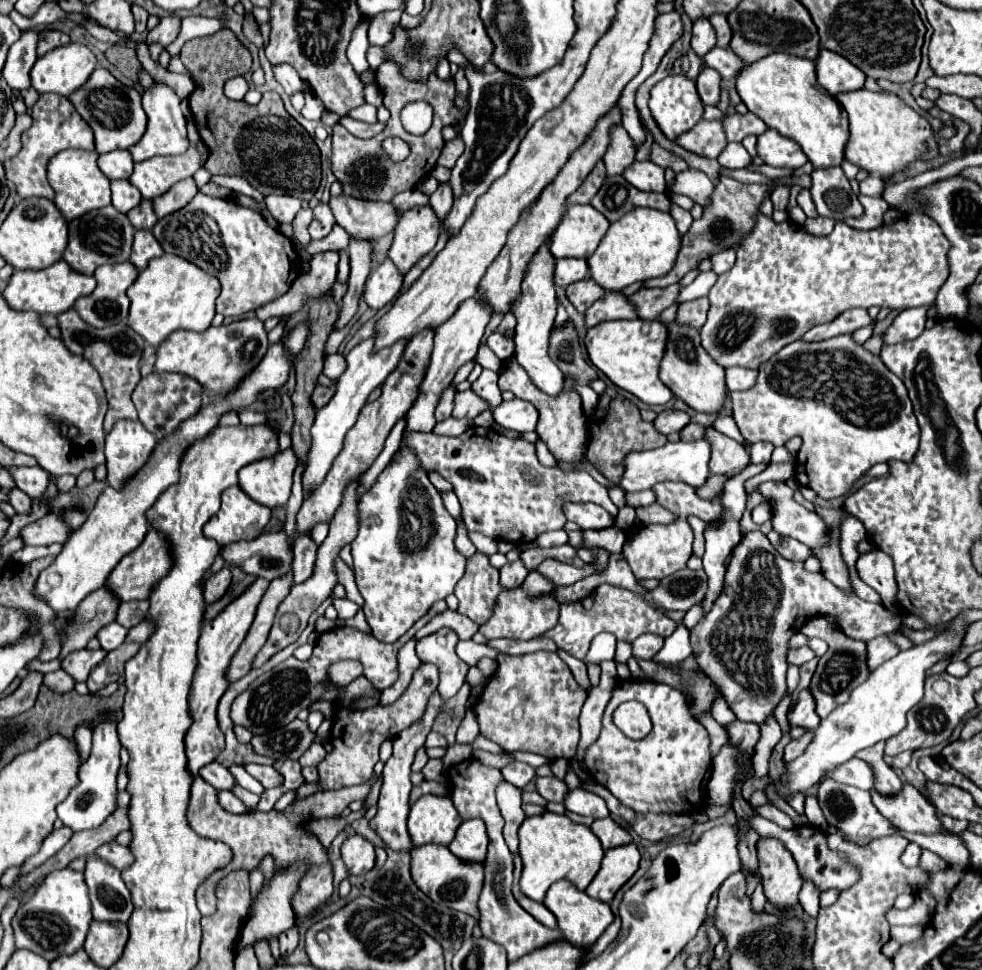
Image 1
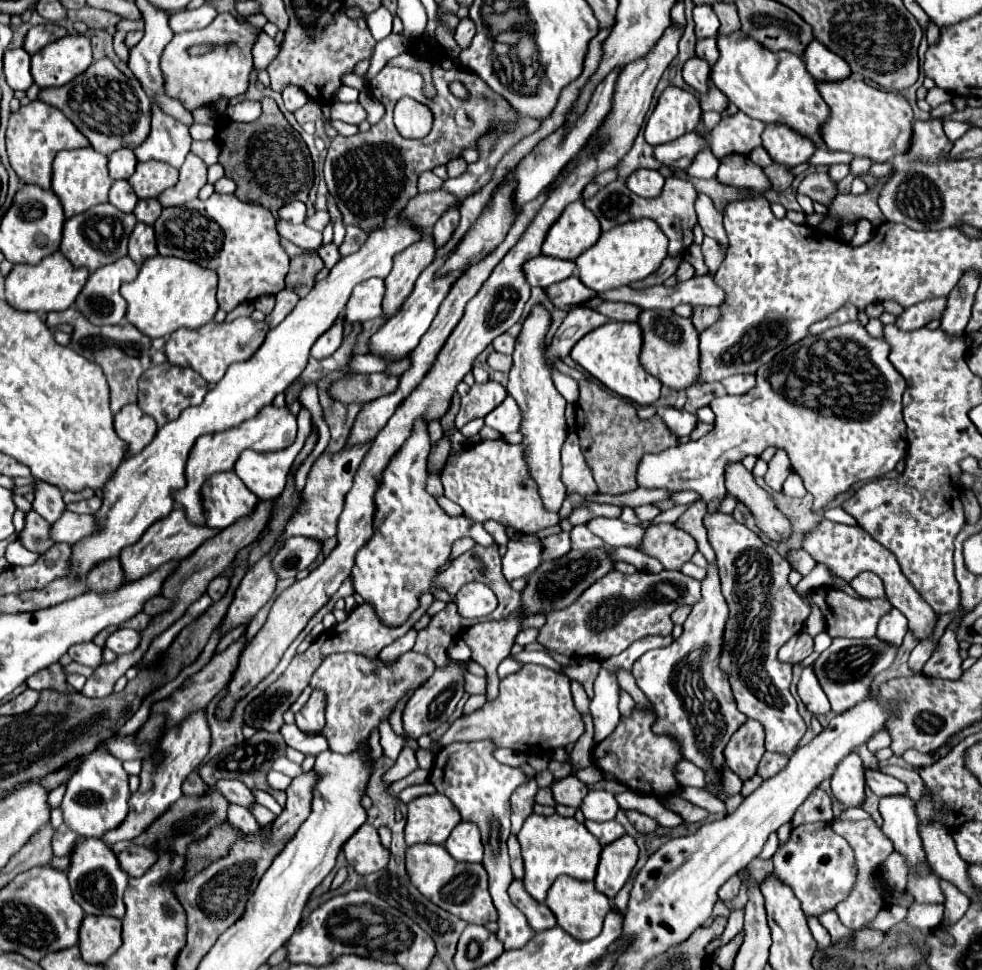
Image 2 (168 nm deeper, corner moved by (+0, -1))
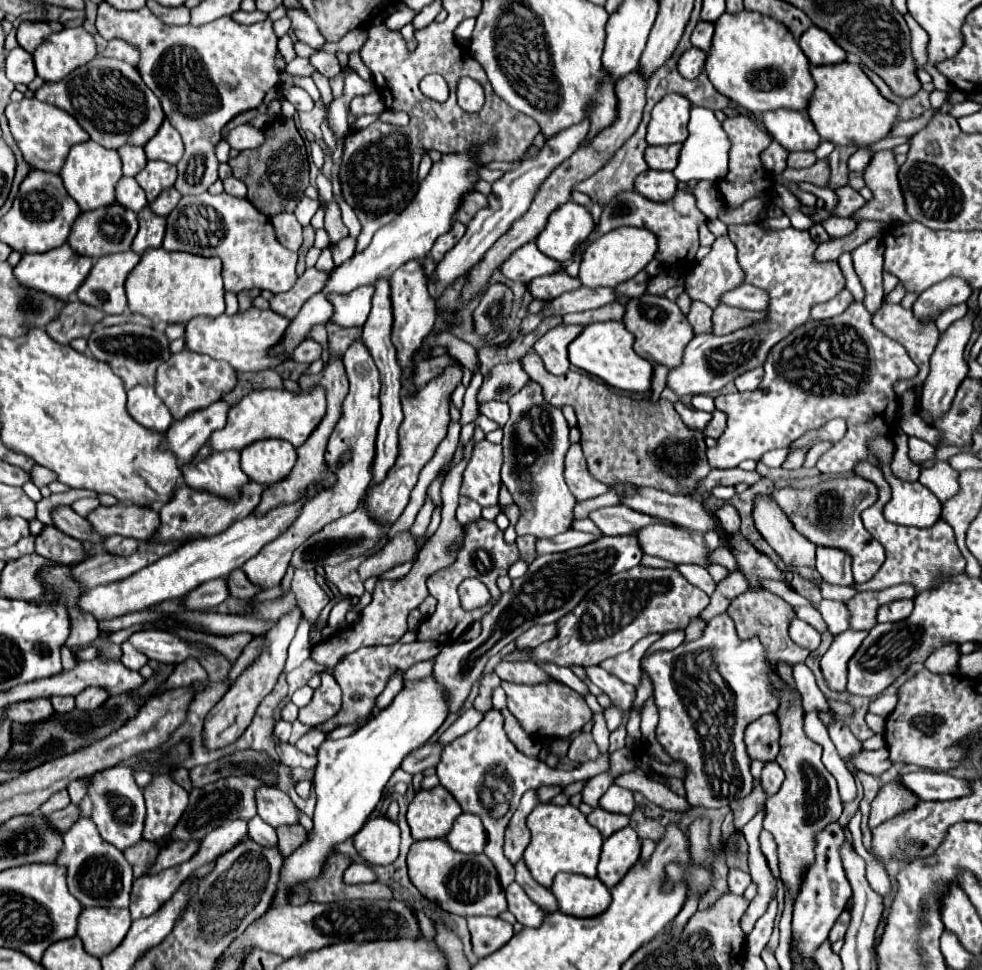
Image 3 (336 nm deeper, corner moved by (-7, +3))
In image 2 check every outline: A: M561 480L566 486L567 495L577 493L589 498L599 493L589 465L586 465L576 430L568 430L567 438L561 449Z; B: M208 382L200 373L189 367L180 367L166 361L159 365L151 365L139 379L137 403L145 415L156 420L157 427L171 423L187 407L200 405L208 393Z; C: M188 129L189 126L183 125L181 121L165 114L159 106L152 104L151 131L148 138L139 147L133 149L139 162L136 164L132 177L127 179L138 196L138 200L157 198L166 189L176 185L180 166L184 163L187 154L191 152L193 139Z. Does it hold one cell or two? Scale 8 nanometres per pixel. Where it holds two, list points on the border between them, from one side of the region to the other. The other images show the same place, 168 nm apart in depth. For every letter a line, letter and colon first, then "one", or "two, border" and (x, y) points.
A: one
B: one
C: two, border (139, 162), (160, 160), (178, 170)

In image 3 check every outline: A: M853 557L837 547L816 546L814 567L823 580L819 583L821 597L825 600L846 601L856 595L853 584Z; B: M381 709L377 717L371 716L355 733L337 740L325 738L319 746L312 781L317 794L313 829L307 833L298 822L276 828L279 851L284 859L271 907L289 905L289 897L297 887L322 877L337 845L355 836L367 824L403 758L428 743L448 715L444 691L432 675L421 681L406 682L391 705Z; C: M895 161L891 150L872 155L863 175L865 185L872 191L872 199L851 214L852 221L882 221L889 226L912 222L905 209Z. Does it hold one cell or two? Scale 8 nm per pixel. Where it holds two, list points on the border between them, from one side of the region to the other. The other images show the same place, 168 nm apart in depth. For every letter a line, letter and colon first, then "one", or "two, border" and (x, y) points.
A: two, border (823, 580), (832, 584), (849, 586)
B: two, border (307, 833), (300, 845), (284, 857)
C: one

